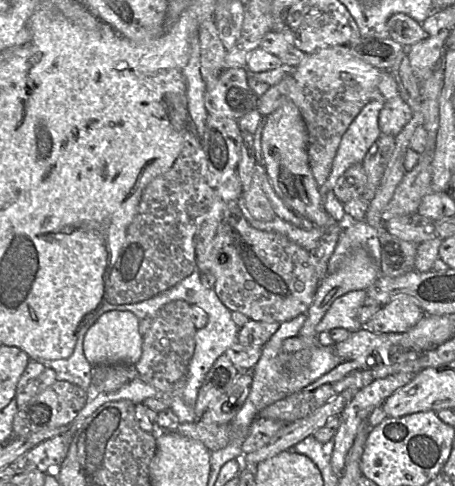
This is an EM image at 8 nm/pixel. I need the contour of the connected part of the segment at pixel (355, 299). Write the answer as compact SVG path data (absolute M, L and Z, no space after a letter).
M366 290L350 291L337 298L320 323L317 324L316 333L336 328L344 328L351 333L362 329L364 326L359 322L357 313L366 298Z

